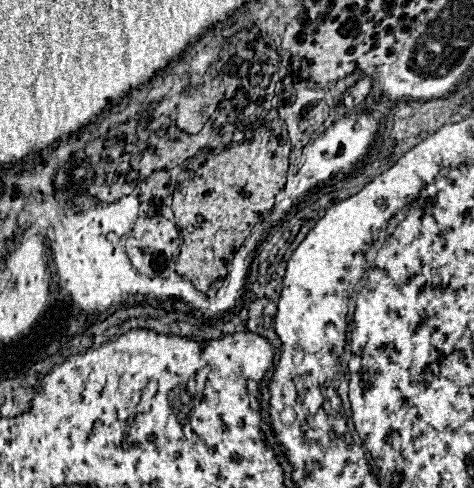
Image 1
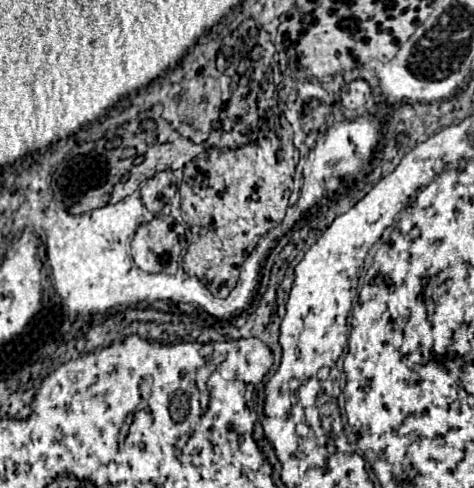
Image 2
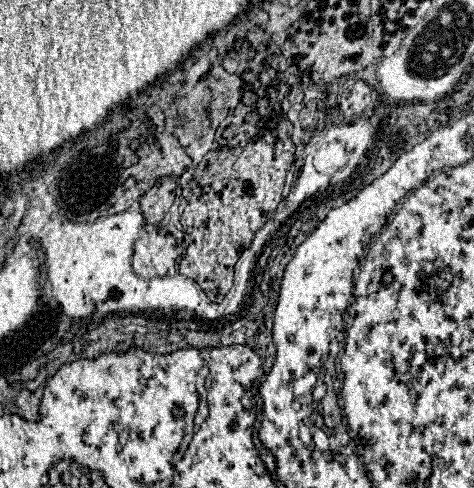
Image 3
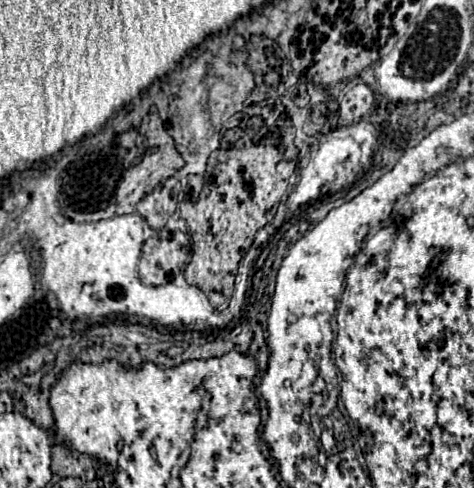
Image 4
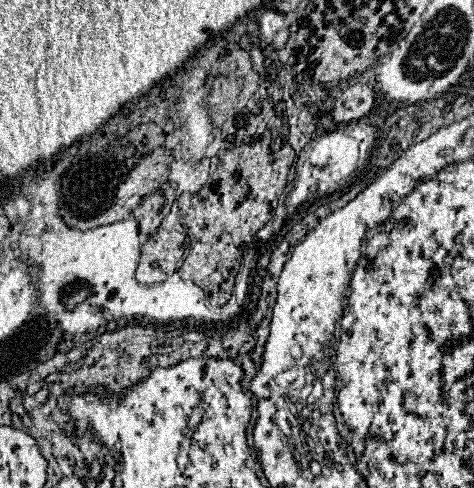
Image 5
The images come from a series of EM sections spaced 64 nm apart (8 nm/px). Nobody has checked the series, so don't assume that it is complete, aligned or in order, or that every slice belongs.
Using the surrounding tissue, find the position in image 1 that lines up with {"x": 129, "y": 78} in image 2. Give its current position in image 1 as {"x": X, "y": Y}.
{"x": 131, "y": 75}

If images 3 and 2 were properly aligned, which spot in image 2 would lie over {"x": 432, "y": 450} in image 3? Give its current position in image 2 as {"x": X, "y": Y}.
{"x": 432, "y": 445}

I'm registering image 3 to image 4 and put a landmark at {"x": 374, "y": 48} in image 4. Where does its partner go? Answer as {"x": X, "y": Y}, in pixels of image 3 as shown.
{"x": 377, "y": 46}

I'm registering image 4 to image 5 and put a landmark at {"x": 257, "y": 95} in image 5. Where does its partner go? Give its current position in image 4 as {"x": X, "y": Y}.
{"x": 260, "y": 97}

